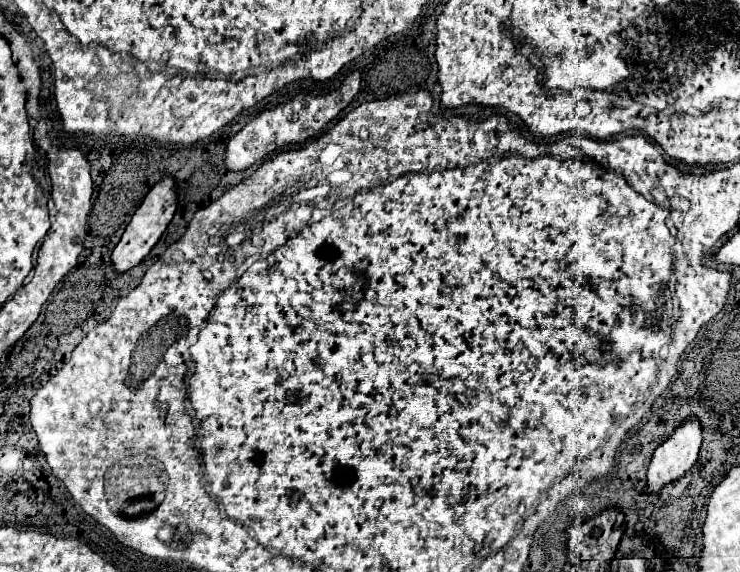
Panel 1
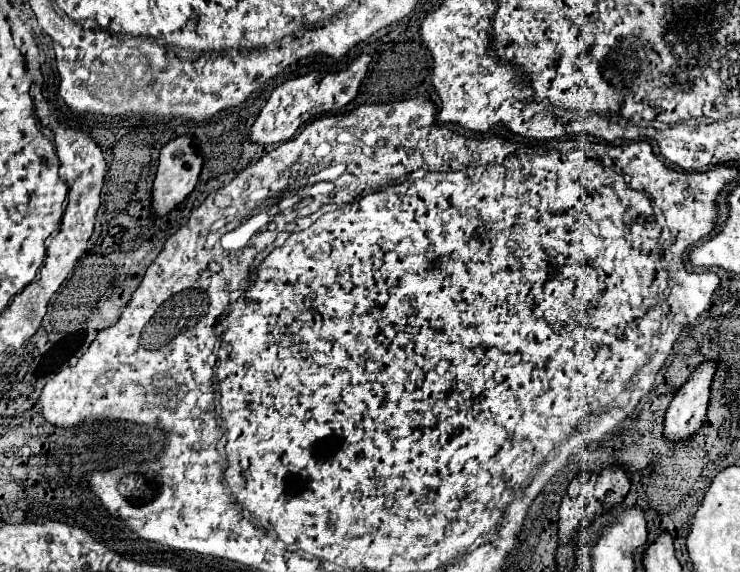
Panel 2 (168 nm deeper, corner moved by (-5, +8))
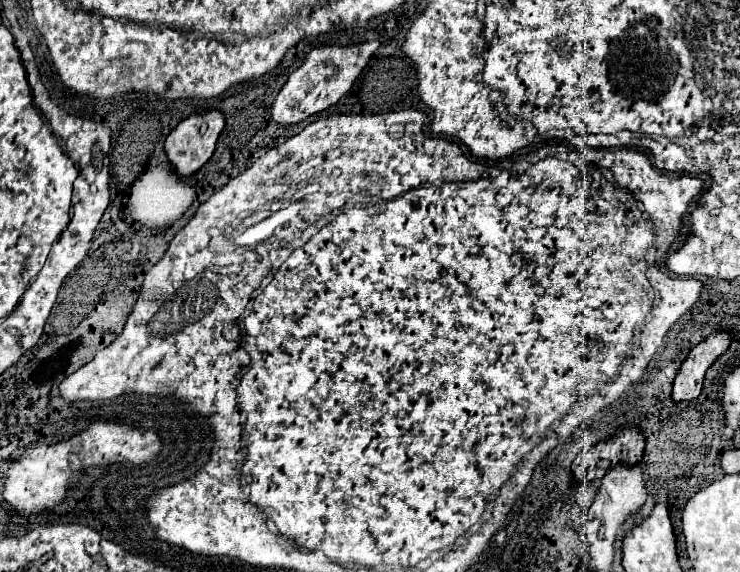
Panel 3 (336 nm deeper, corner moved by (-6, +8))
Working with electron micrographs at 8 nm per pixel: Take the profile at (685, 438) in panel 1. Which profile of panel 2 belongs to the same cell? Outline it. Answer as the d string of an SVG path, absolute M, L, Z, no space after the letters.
M704 361L678 389L664 419L666 439L680 441L684 437L694 435L694 431L702 427L702 421L706 419L706 407L714 371L716 371L716 361Z

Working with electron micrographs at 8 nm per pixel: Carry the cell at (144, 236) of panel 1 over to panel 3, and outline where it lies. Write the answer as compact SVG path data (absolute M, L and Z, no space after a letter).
M219 111L191 115L181 121L165 139L165 153L179 177L193 177L213 155L225 121Z

